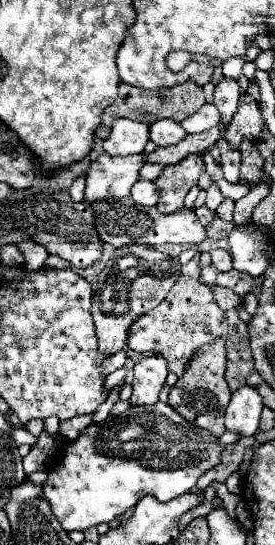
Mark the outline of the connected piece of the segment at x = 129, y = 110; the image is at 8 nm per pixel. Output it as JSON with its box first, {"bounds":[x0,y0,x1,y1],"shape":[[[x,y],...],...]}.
{"bounds":[102,81,204,129],"shape":[[[188,81],[188,83],[182,83],[182,85],[176,85],[176,87],[168,87],[168,89],[158,89],[155,91],[138,89],[138,87],[120,83],[118,99],[116,99],[114,105],[110,105],[110,107],[104,111],[102,123],[104,123],[108,129],[110,129],[112,123],[114,123],[116,119],[120,119],[120,117],[132,119],[132,121],[140,121],[140,123],[146,123],[146,125],[152,125],[152,123],[158,121],[158,119],[172,119],[172,121],[180,123],[180,121],[184,121],[186,117],[190,117],[192,113],[196,113],[202,105],[204,105],[202,87],[192,85],[190,81]]]}

